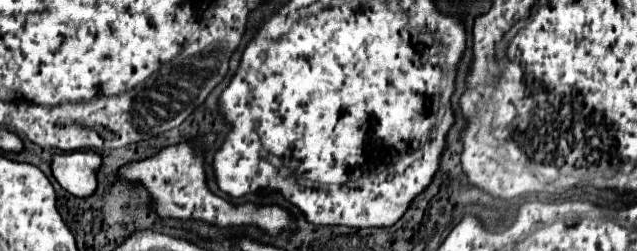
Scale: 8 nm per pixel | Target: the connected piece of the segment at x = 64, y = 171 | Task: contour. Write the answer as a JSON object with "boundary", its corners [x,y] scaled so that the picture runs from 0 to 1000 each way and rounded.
{"boundary":[[[152,602],[96,610],[80,633],[80,681],[89,729],[111,777],[133,793],[152,753],[152,689],[162,633]]]}

